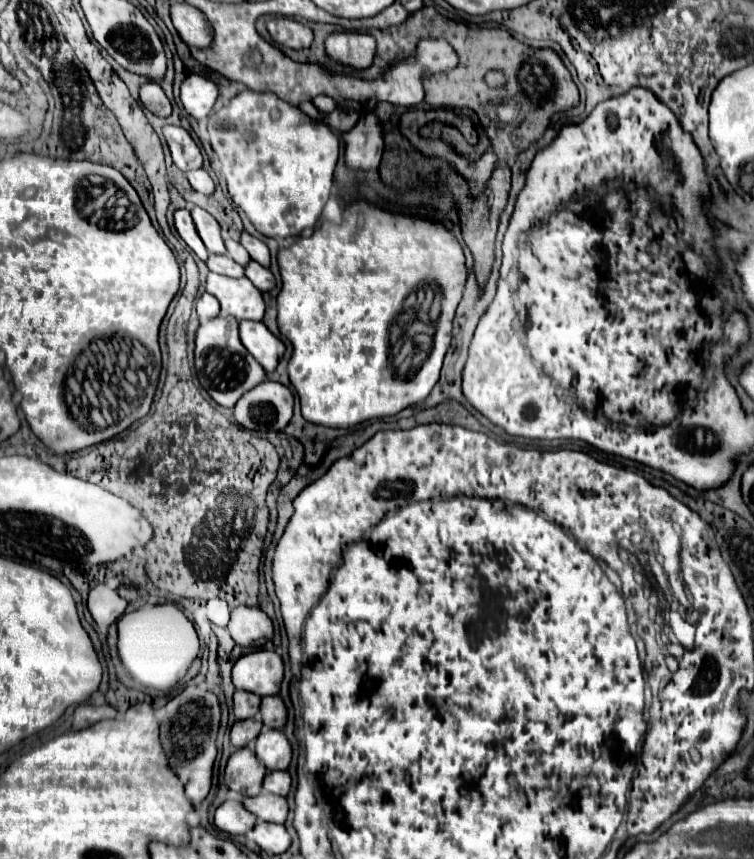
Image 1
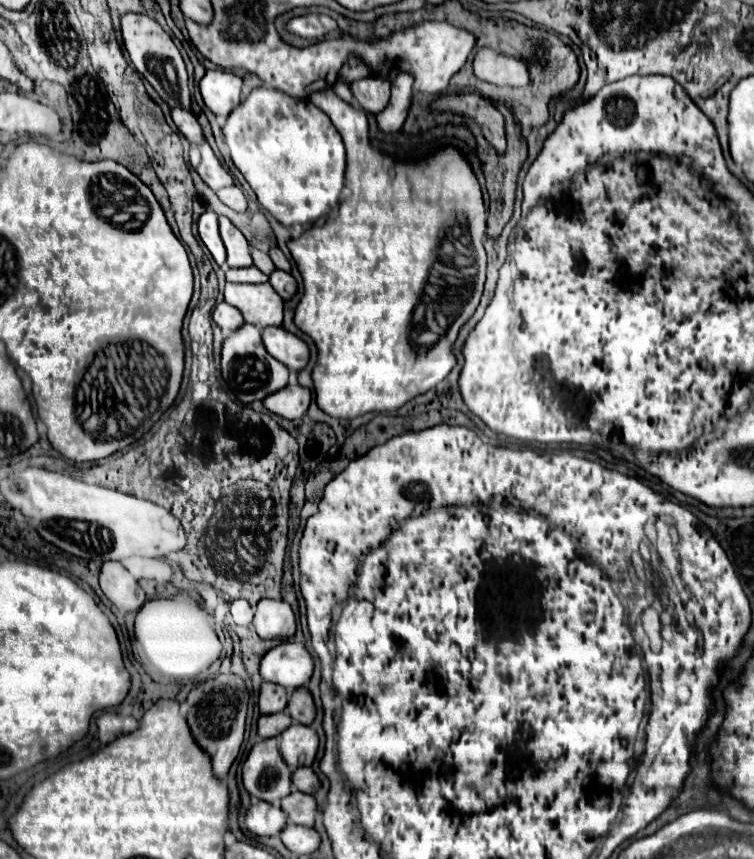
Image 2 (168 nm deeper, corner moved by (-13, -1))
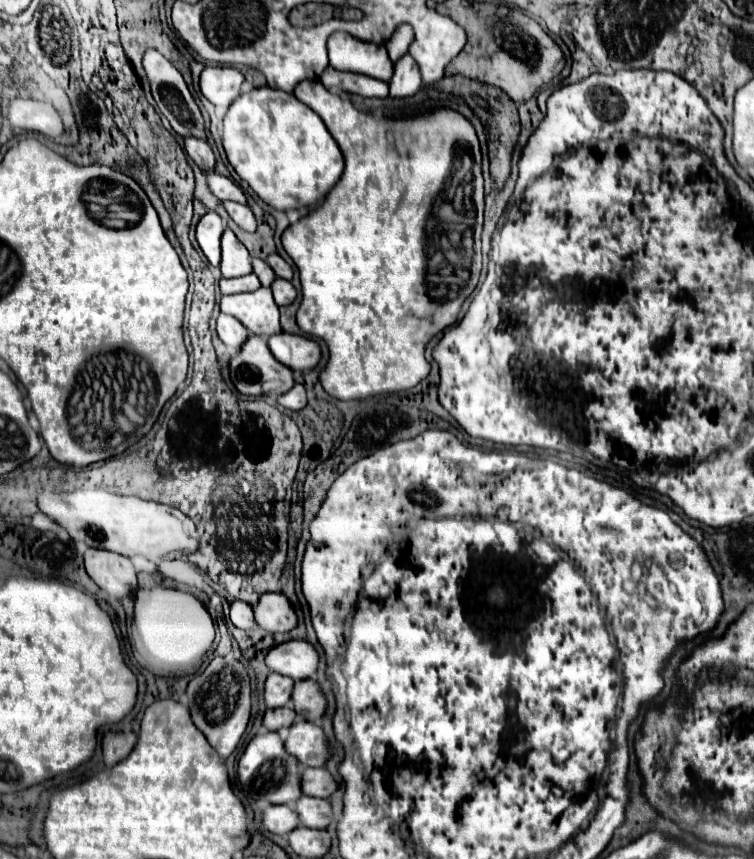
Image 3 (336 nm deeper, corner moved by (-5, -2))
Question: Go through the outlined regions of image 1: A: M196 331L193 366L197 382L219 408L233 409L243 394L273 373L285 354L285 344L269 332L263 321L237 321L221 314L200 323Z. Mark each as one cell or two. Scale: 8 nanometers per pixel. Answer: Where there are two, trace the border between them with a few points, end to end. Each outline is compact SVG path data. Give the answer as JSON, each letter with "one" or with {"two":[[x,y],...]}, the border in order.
{"A":{"two":[[239,321],[238,330],[241,344],[267,374]]}}

